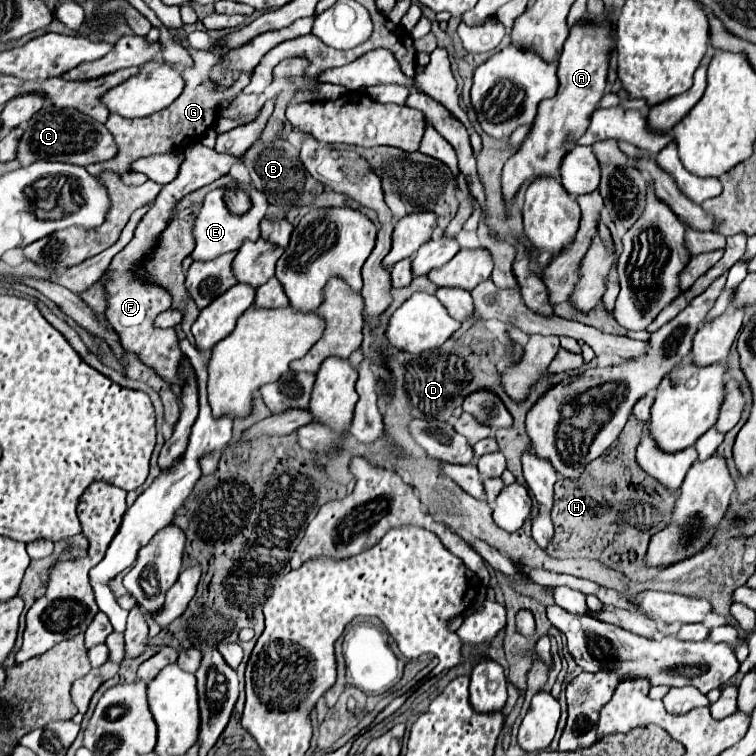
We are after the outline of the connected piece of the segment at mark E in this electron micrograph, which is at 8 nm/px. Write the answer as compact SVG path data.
M247 185L247 193L251 197L251 211L247 215L229 215L225 203L223 203L223 191L225 189L213 189L205 195L203 199L203 207L199 209L195 223L193 223L193 237L195 237L195 249L191 253L191 257L195 261L211 261L223 253L229 251L237 251L243 241L255 241L259 239L259 221L265 217L267 213L267 197L263 193L259 193L253 185Z

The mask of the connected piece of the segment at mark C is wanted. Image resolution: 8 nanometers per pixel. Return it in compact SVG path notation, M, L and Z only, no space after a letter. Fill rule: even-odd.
M41 109L31 117L27 123L27 129L19 143L17 161L21 165L31 165L35 161L61 161L61 163L73 163L73 165L91 165L99 161L107 161L115 157L117 145L107 131L107 127L75 109Z

